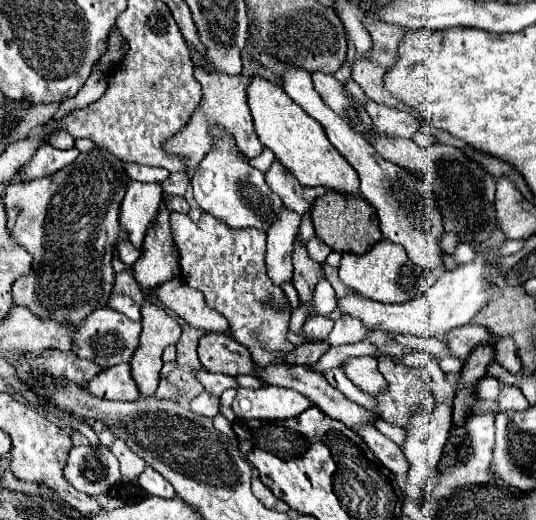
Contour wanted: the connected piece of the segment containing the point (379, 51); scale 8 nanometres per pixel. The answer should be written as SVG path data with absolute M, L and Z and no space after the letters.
M363 18L365 22L365 28L369 30L371 34L371 40L373 40L373 50L367 52L367 60L371 62L377 62L381 66L393 66L395 60L397 60L397 48L399 48L399 42L403 38L403 34L407 32L405 28L399 28L395 24L385 24L385 22L379 22L379 20L371 20L371 18Z

